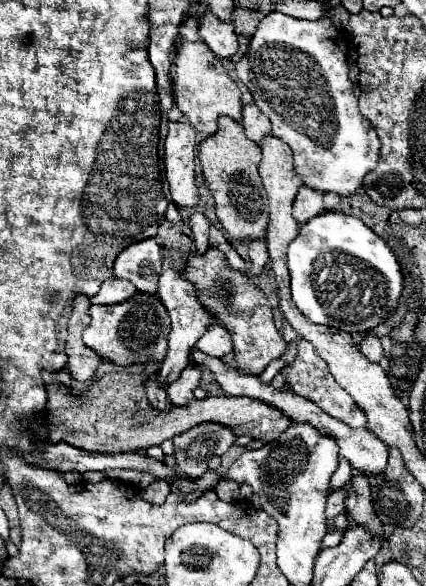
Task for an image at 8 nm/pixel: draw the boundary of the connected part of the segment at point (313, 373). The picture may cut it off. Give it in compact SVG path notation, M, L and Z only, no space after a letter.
M305 339L297 341L297 357L291 363L291 367L285 369L285 375L287 375L287 381L291 383L291 389L297 395L313 401L317 407L325 409L325 413L329 413L331 417L343 421L349 427L367 427L365 413L355 405L353 397L337 385L337 381L333 379L333 375L329 373L327 365L325 365L325 361L321 361L321 357L317 357L317 353L309 341L305 341Z

